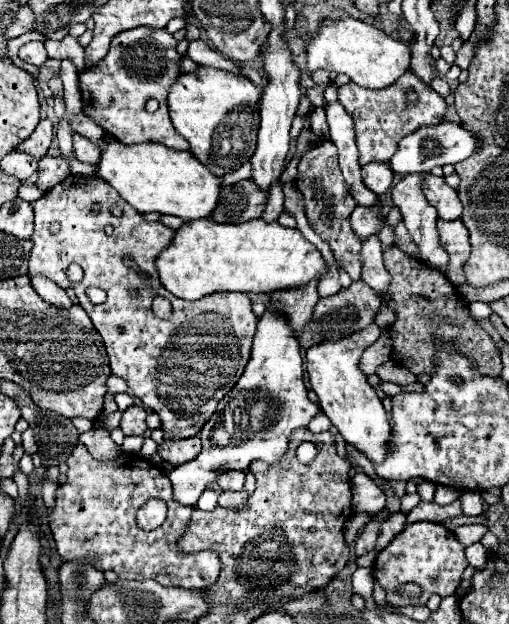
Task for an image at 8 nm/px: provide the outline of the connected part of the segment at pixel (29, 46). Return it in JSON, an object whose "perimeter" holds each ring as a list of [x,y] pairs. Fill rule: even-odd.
{"perimeter":[[[26,42],[20,52],[18,52],[20,60],[34,64],[34,66],[42,66],[46,62],[46,48],[44,42]]]}

